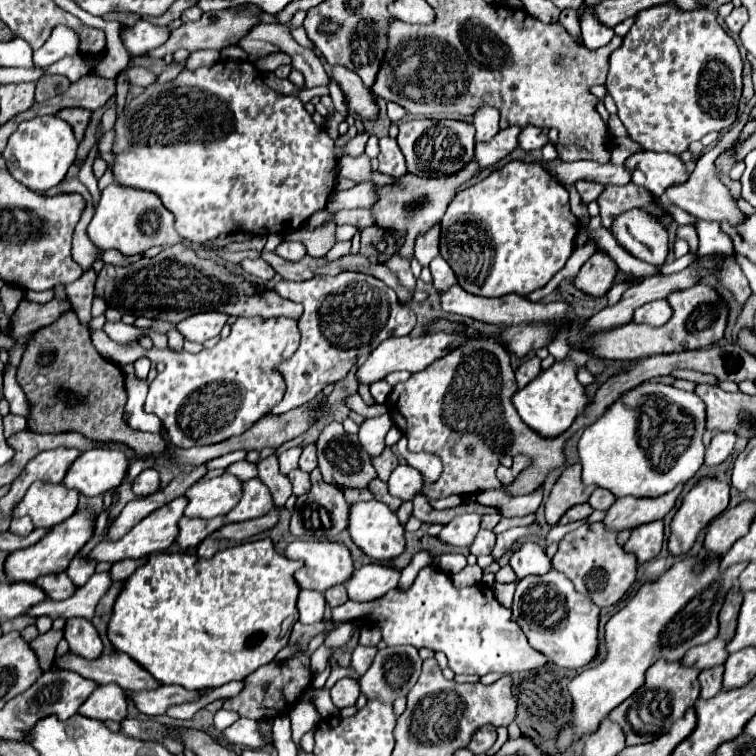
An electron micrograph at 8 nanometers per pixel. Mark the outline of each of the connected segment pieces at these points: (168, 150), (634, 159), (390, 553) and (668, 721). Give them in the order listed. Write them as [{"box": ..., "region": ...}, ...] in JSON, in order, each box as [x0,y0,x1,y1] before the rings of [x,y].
[{"box":[110,60,338,244],"region":[[[248,60],[246,62],[224,62],[224,64],[220,62],[210,68],[198,68],[194,72],[182,70],[176,80],[170,80],[166,84],[150,84],[142,94],[132,98],[130,104],[126,104],[126,108],[118,114],[114,132],[116,132],[116,138],[114,138],[112,154],[116,158],[110,164],[114,182],[124,188],[136,188],[136,190],[146,190],[146,192],[156,194],[162,200],[162,204],[174,214],[176,232],[182,238],[198,242],[198,244],[214,240],[220,234],[234,234],[234,232],[250,232],[254,236],[268,236],[272,232],[276,232],[276,234],[296,232],[298,228],[302,228],[308,222],[308,218],[314,212],[320,212],[326,208],[328,196],[334,192],[334,186],[336,186],[338,172],[336,172],[336,158],[332,154],[332,148],[334,148],[332,138],[326,134],[326,130],[322,126],[316,126],[312,122],[312,116],[304,110],[304,104],[298,98],[284,96],[284,94],[270,90]]]},{"box":[626,152,690,196],"region":[[[638,152],[626,160],[626,168],[632,170],[632,182],[648,188],[652,196],[662,196],[666,188],[684,184],[690,176],[690,168],[668,152]]]},{"box":[348,502,404,562],"region":[[[358,502],[350,508],[350,524],[348,532],[354,544],[372,560],[376,562],[390,562],[404,552],[404,526],[398,522],[396,514],[382,502]]]},{"box":[610,660,700,746],"region":[[[658,660],[646,674],[644,686],[640,686],[624,704],[616,706],[610,712],[610,718],[616,720],[624,734],[626,734],[626,744],[636,746],[636,744],[646,744],[668,732],[674,720],[682,718],[688,708],[694,706],[694,702],[700,696],[700,684],[698,684],[698,668],[684,668],[684,664],[678,662],[668,662],[668,660]]]}]

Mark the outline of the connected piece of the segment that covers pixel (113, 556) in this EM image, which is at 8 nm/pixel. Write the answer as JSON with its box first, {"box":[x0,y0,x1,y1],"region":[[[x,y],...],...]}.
{"box":[88,496,186,562],"region":[[[180,496],[176,500],[172,500],[170,504],[162,506],[160,510],[154,510],[150,516],[146,516],[144,520],[140,520],[126,536],[122,536],[120,540],[108,540],[104,538],[100,544],[96,544],[92,548],[92,552],[88,554],[88,560],[90,562],[120,562],[124,558],[132,558],[132,560],[138,560],[138,558],[144,558],[152,552],[164,552],[168,550],[168,546],[174,542],[176,534],[178,534],[178,520],[182,518],[184,514],[184,508],[186,508],[186,498]]]}

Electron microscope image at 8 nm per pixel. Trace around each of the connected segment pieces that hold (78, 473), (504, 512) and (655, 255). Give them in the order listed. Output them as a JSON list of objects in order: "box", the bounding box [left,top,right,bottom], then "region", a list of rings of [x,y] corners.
[{"box":[62,448,130,496],"region":[[[92,448],[70,466],[62,484],[84,496],[98,496],[124,482],[128,464],[130,462],[122,450]]]},{"box":[476,488,542,516],"region":[[[542,488],[528,496],[512,496],[504,490],[486,490],[476,494],[476,502],[484,506],[492,506],[500,512],[500,516],[524,516],[534,514],[542,502]]]},{"box":[612,210,668,266],"region":[[[642,210],[624,212],[612,226],[618,244],[634,258],[652,266],[662,266],[668,256],[668,232],[662,224]]]}]

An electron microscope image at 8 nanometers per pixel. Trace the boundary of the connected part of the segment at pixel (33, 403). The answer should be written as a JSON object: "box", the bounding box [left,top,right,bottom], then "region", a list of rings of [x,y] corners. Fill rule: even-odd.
{"box":[18,310,166,458],"region":[[[70,310],[66,314],[62,314],[54,324],[38,330],[24,356],[22,356],[22,362],[18,366],[18,384],[20,388],[24,390],[26,398],[28,398],[28,404],[30,404],[30,412],[28,412],[28,430],[32,432],[38,432],[38,434],[62,434],[62,432],[80,432],[84,438],[88,440],[94,440],[94,442],[100,442],[100,444],[110,444],[110,442],[120,442],[128,448],[134,450],[136,458],[146,458],[146,456],[154,456],[154,454],[160,454],[166,450],[166,444],[162,440],[160,434],[146,434],[146,432],[138,432],[138,430],[132,430],[124,420],[122,420],[122,410],[124,410],[124,404],[126,404],[126,388],[124,388],[124,376],[120,372],[120,368],[116,364],[112,364],[110,360],[102,358],[96,348],[92,346],[90,342],[90,332],[88,328],[84,328],[78,320],[78,316]],[[54,352],[54,360],[46,366],[40,364],[40,356],[42,354],[50,354]],[[36,376],[44,376],[46,378],[46,384],[44,386],[38,386],[34,382]]]}

